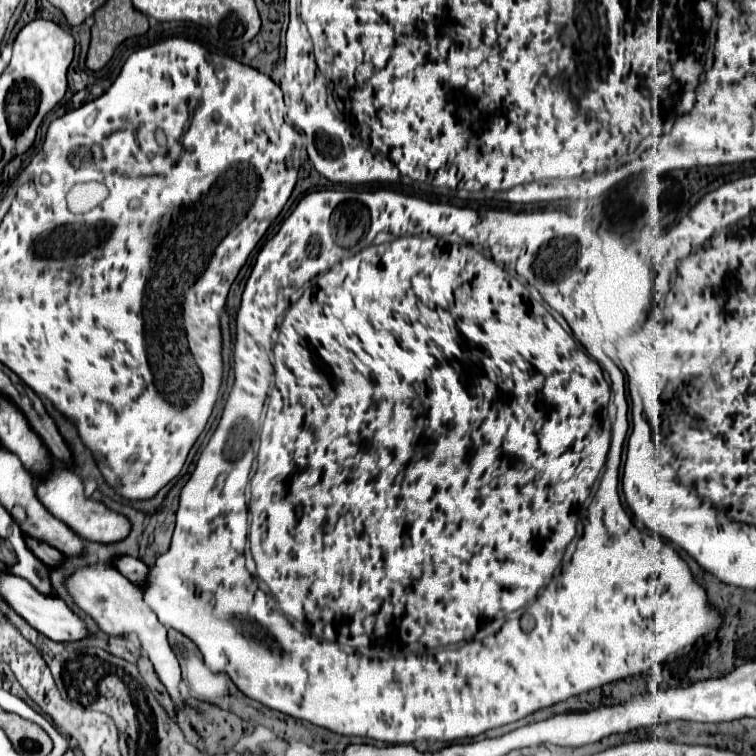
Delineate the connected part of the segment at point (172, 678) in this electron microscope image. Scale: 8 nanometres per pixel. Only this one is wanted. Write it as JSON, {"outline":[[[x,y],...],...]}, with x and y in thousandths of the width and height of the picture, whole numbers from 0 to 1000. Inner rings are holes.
{"outline":[[[136,746],[112,749],[112,751],[102,754],[89,767],[89,778],[91,778],[99,799],[110,810],[115,810],[131,825],[131,831],[136,836],[152,839],[152,841],[181,839],[187,860],[202,876],[205,889],[210,892],[210,899],[218,905],[221,915],[229,921],[229,926],[234,926],[234,931],[242,934],[242,923],[237,921],[237,913],[234,913],[234,905],[239,899],[239,886],[237,886],[237,876],[234,876],[234,870],[231,870],[231,865],[229,865],[229,860],[226,860],[226,854],[221,849],[221,831],[208,820],[205,810],[192,799],[187,778],[173,772],[152,751],[136,749]]]}

